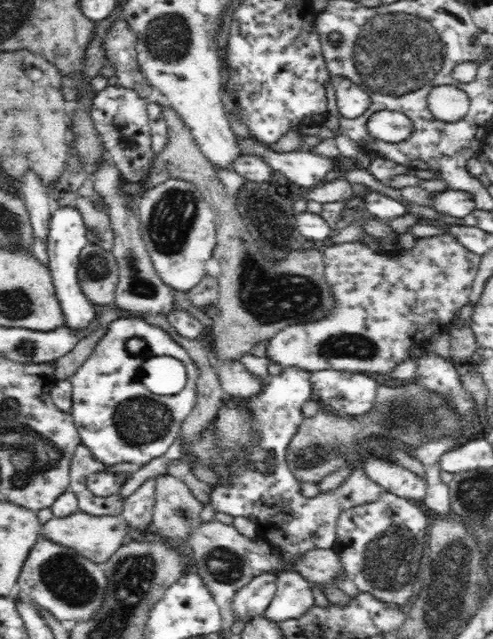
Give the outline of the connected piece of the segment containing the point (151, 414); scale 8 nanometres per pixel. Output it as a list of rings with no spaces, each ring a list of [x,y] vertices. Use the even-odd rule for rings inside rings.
[[[121,317],[111,322],[107,327],[105,336],[97,342],[91,356],[77,369],[77,372],[68,380],[72,384],[72,409],[71,418],[81,434],[84,447],[91,450],[99,463],[107,467],[107,470],[119,469],[129,462],[133,466],[142,467],[153,458],[165,454],[171,444],[180,436],[181,425],[186,416],[196,405],[196,380],[199,369],[195,361],[183,346],[175,342],[175,339],[165,331],[139,317]],[[154,356],[172,356],[180,360],[186,368],[187,378],[185,390],[177,394],[161,396],[153,394],[143,384],[143,362]]]

